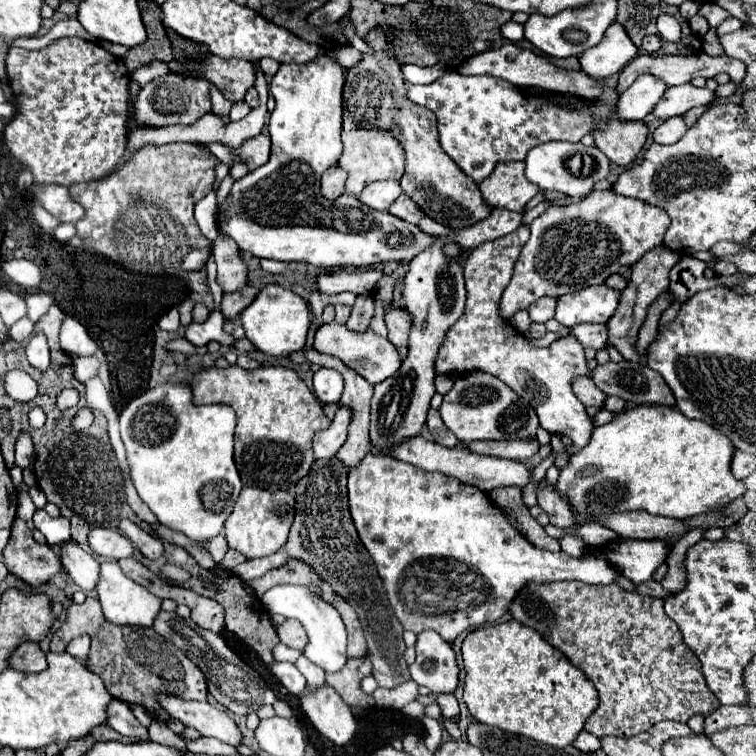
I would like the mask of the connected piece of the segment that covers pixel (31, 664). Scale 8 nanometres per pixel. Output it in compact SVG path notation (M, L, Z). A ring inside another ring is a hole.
M24 643L10 657L10 667L16 671L24 671L24 673L38 673L48 667L48 661L36 643Z

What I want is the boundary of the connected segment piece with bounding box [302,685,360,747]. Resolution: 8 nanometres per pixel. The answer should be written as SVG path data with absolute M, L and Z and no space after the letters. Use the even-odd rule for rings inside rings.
M328 685L302 697L302 709L312 725L338 747L348 745L360 731L350 707Z

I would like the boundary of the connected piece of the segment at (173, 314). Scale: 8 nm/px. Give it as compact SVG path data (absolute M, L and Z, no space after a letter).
M178 307L170 309L158 323L164 331L176 331L180 327L180 317L178 317Z

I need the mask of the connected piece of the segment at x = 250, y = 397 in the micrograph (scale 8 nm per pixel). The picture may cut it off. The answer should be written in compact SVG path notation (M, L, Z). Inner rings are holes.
M236 365L226 369L202 371L194 383L194 403L224 403L238 415L234 437L234 459L242 483L268 491L290 491L314 463L312 439L318 431L330 427L322 403L296 371L286 367L258 367L244 371Z

